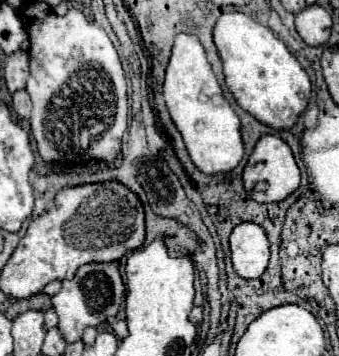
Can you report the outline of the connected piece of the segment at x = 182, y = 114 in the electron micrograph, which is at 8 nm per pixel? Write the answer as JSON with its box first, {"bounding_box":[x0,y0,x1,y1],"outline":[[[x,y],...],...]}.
{"bounding_box":[163,34,243,174],"outline":[[[179,34],[175,38],[171,60],[165,70],[163,96],[171,120],[175,122],[193,164],[203,174],[231,172],[241,162],[243,158],[241,122],[233,108],[229,106],[229,102],[225,100],[197,36]]]}

